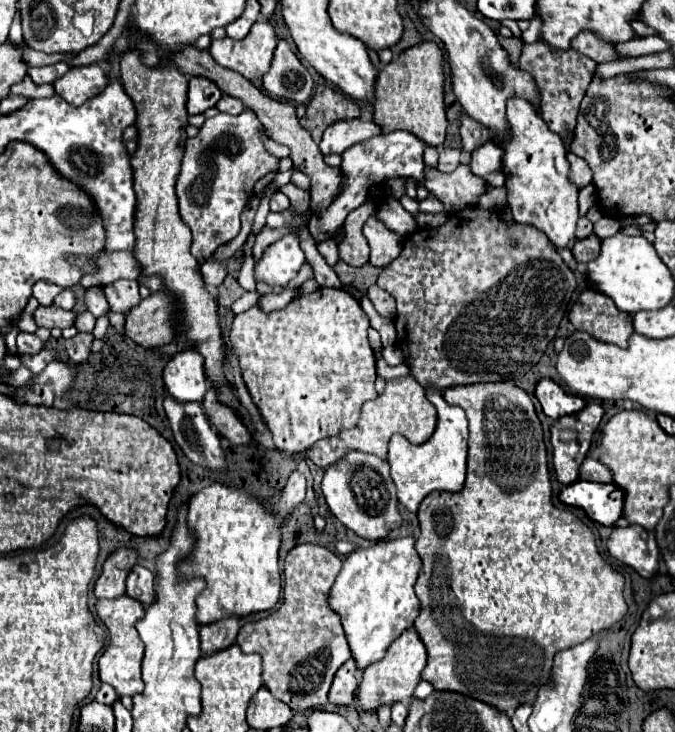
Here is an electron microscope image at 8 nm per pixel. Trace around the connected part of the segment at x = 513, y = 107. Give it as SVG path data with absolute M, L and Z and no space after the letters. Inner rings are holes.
M511 97L507 101L507 119L511 125L511 137L497 141L503 151L503 173L507 177L507 203L513 219L519 223L529 223L543 231L555 247L571 249L575 245L575 223L579 219L579 189L569 179L567 149L561 137L545 125L539 111L521 97Z

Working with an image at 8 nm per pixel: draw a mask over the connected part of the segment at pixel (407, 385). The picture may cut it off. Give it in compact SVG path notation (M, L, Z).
M407 375L407 377L401 377L401 379L387 381L385 391L375 401L367 401L363 405L361 419L359 419L357 427L353 427L349 431L341 431L335 437L317 441L315 445L309 447L307 457L323 469L333 465L333 461L343 457L349 449L375 453L381 459L387 459L387 443L389 443L393 433L401 433L411 443L419 445L419 443L425 443L433 435L435 421L437 421L437 413L435 413L435 407L429 403L427 395L425 395L425 389L413 377Z

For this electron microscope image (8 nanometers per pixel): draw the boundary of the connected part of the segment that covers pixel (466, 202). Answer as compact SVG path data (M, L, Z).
M459 165L453 173L441 173L437 167L427 167L425 187L445 203L447 211L475 207L485 189L489 189L487 181L475 177L469 165Z

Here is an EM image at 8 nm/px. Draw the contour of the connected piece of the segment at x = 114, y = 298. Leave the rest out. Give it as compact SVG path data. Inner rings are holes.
M115 281L107 287L103 287L105 297L109 301L109 307L113 313L129 313L131 307L139 305L141 297L139 297L139 285L137 281Z

